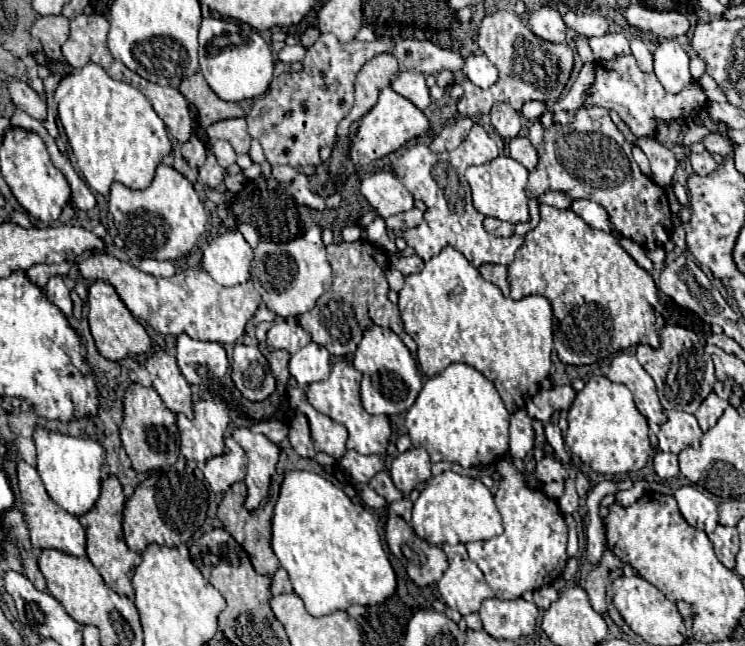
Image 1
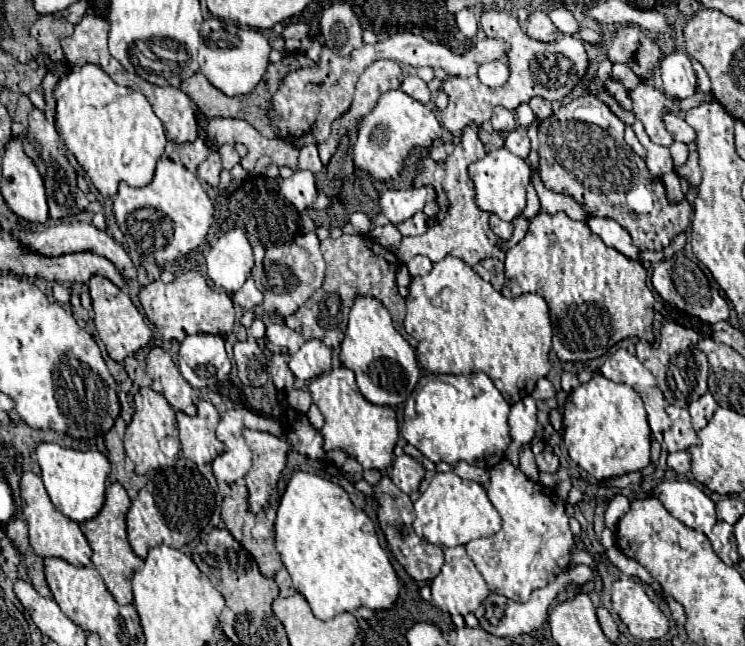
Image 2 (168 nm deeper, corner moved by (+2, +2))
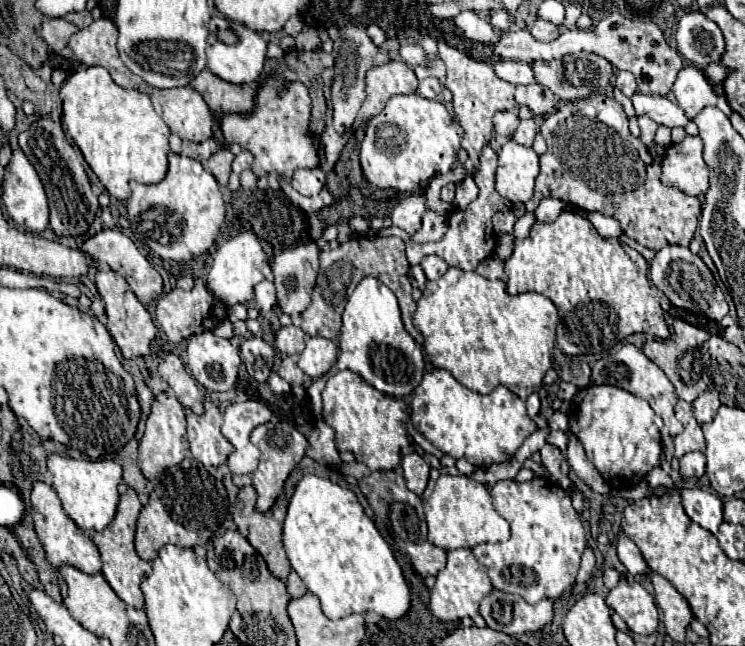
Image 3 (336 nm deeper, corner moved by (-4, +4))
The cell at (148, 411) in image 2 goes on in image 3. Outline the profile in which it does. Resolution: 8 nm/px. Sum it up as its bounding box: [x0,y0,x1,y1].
[139,393,190,479]

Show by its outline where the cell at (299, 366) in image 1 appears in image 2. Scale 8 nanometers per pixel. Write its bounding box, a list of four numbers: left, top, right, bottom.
[289,339,331,381]

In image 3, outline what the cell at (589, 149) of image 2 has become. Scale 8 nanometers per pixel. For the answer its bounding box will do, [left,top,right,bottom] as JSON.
[525,93,701,251]

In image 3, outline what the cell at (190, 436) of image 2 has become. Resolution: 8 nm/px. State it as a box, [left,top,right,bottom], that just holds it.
[185,401,231,467]

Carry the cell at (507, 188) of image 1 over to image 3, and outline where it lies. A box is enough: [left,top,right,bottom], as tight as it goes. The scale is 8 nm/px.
[495,139,539,203]

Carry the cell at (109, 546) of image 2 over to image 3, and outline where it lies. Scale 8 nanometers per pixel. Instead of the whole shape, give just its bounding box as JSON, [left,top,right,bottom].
[93,489,151,609]

